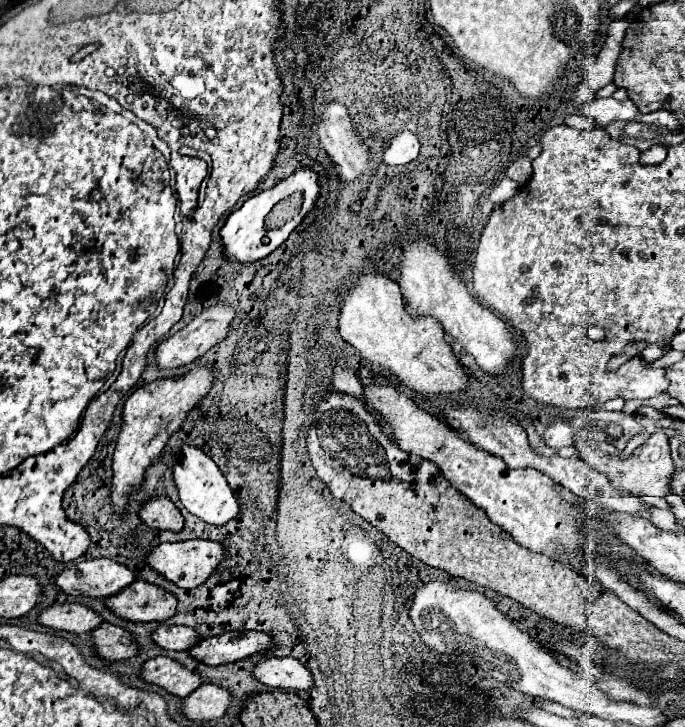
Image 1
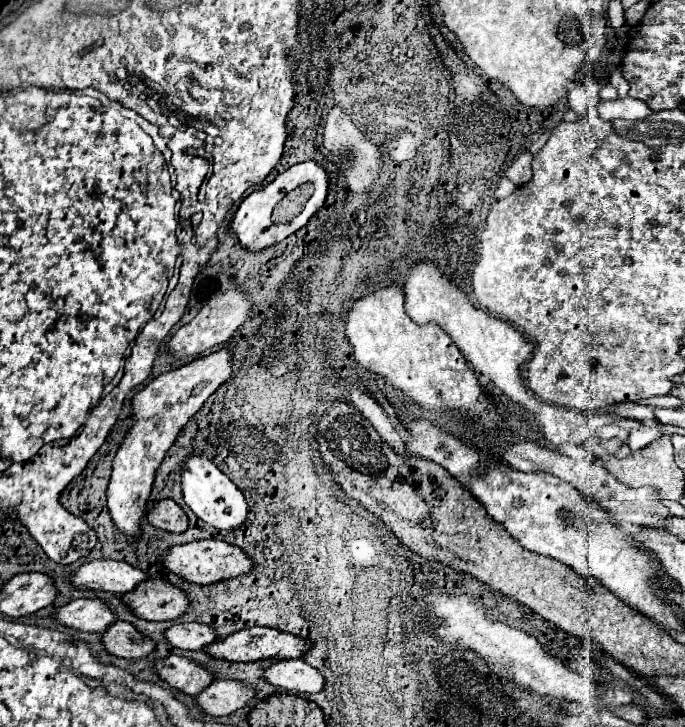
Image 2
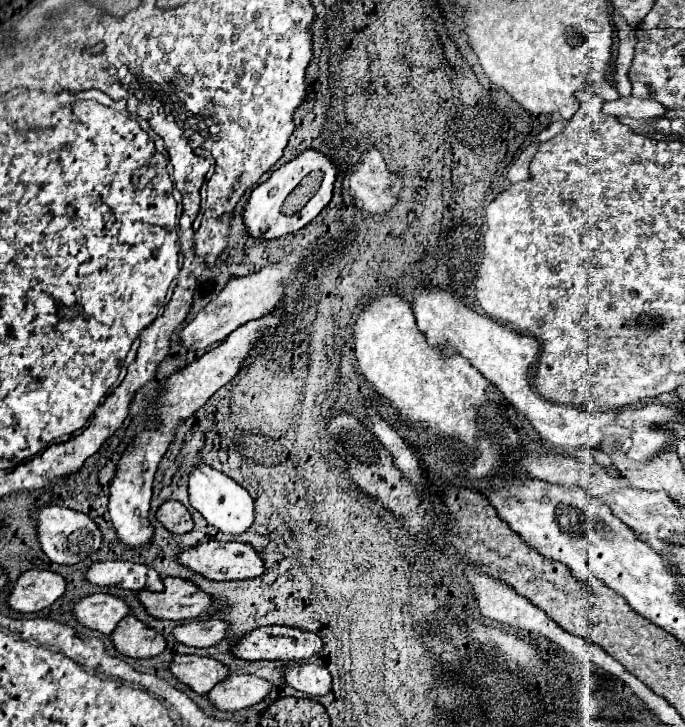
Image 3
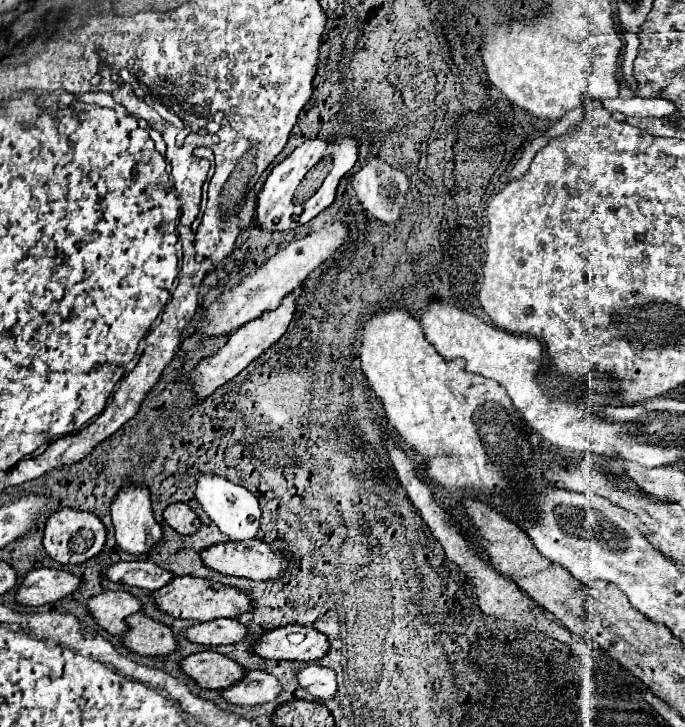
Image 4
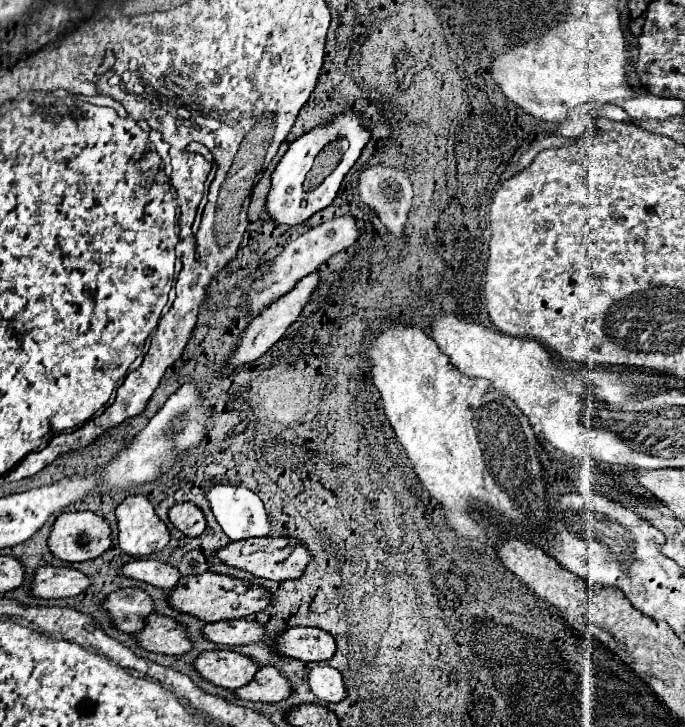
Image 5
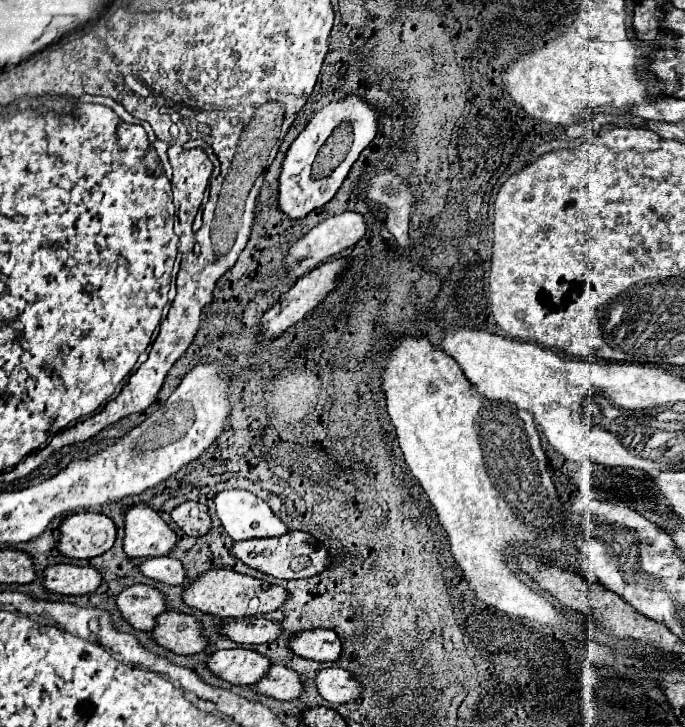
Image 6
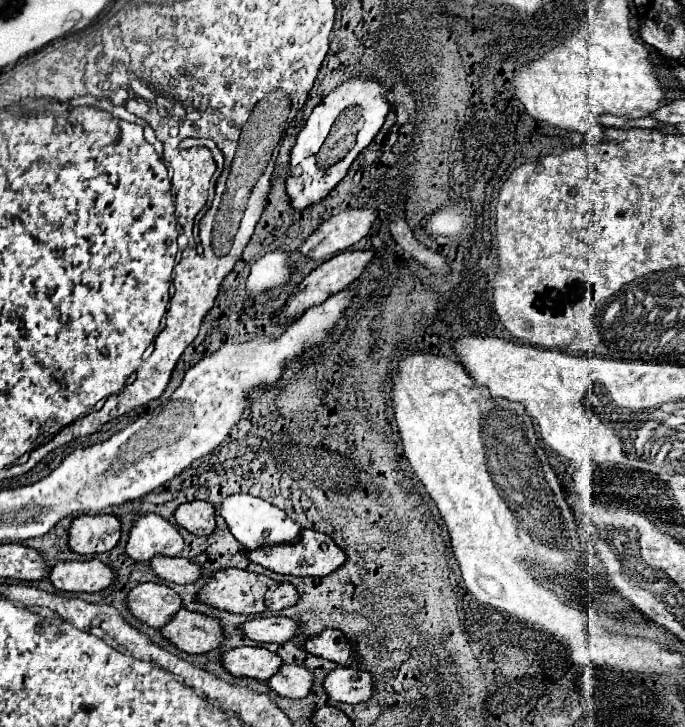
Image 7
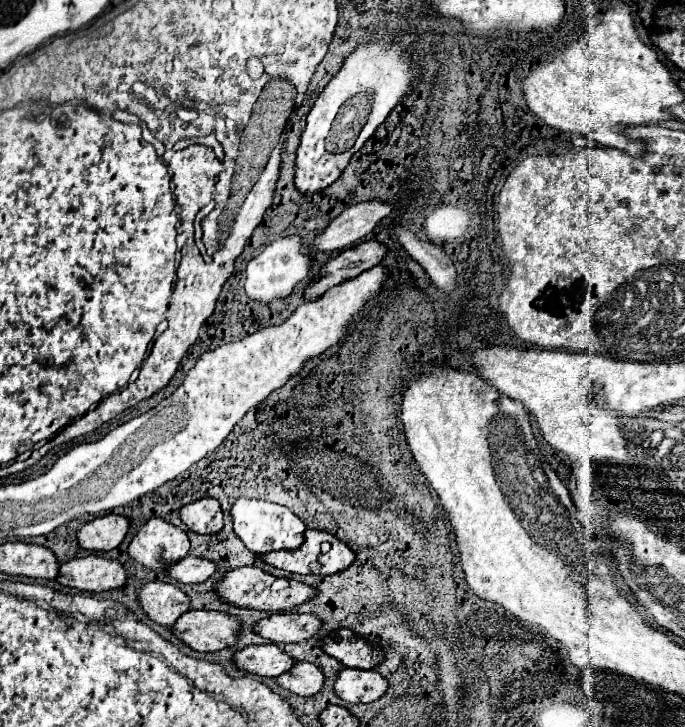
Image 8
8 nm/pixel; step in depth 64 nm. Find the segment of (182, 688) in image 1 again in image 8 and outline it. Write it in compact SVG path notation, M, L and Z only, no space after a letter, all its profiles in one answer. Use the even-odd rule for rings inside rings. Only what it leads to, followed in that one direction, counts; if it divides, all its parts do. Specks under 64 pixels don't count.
M264 644L264 646L248 646L234 654L234 664L238 670L262 676L262 678L276 678L286 668L294 664L290 656L286 656L278 646Z

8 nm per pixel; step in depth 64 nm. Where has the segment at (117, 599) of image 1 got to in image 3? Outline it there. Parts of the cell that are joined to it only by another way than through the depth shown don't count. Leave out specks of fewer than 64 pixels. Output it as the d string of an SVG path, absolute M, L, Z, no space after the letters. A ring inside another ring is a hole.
M172 576L162 580L162 592L144 588L136 594L150 616L162 620L190 620L208 612L208 604L212 604L212 600L208 600L208 596L204 596L204 592L200 592L200 588L196 588L192 582Z

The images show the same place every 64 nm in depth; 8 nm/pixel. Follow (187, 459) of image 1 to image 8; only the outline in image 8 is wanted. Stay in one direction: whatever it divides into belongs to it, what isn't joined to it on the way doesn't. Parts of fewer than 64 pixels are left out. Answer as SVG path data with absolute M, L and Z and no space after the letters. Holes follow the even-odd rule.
M238 498L230 508L230 516L234 520L234 532L244 542L244 546L256 554L272 552L272 550L294 550L304 542L304 522L294 516L288 508L280 504L272 504L266 500L248 500Z

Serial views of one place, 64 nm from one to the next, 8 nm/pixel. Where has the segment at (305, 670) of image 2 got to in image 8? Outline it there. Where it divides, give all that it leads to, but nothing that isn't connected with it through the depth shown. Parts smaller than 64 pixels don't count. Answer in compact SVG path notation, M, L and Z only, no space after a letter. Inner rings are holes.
M342 668L334 680L334 692L338 698L350 704L374 702L386 692L386 680L376 670Z

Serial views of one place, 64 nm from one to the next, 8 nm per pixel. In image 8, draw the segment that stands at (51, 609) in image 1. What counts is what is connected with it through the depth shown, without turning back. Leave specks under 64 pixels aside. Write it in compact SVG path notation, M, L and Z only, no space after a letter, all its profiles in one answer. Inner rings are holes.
M156 580L156 582L144 584L136 592L136 596L146 616L152 622L162 624L162 626L172 626L182 612L190 610L190 598L174 584Z

